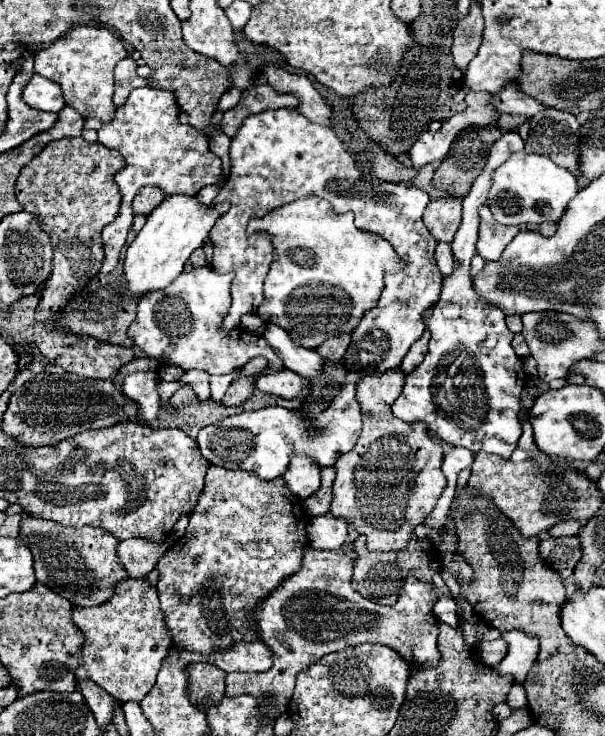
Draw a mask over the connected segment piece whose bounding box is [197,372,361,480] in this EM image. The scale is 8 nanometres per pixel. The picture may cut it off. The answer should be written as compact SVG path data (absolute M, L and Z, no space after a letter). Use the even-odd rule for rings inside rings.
M349 372L341 385L339 396L333 400L331 408L323 412L317 420L317 428L311 426L311 420L303 420L297 410L287 410L281 406L267 406L257 412L243 412L237 416L223 418L211 426L205 426L197 434L197 448L201 456L213 464L231 470L249 470L263 480L273 480L283 476L289 464L291 452L307 454L319 462L319 466L333 466L337 458L349 452L361 432L361 406L355 398L355 388L359 376Z

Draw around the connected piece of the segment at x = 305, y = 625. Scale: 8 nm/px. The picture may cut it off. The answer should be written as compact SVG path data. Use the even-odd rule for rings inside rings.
M307 548L303 556L301 570L289 578L283 580L263 604L259 604L253 610L251 620L255 622L255 632L259 640L273 652L273 666L267 672L231 672L225 678L225 694L227 696L239 696L239 694L253 694L261 700L267 700L275 704L269 710L269 716L275 718L275 714L285 714L287 704L291 700L291 692L295 688L295 676L303 670L309 668L309 664L315 660L321 660L325 654L335 652L335 650L345 650L349 646L359 646L365 642L379 642L395 652L399 652L409 664L423 664L431 666L439 662L439 650L437 650L437 620L433 616L433 604L437 600L437 588L427 586L419 582L417 578L409 576L403 587L397 604L393 606L379 606L363 596L359 596L351 588L351 576L353 576L353 558L345 554L341 548L339 550L313 550Z

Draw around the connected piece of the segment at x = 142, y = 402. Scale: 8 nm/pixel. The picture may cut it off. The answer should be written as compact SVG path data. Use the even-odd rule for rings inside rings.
M133 372L123 378L123 394L137 402L141 424L149 424L157 418L157 412L161 408L157 386L159 386L157 372Z

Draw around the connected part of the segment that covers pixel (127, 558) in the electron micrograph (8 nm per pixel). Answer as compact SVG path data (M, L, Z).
M129 538L117 544L117 556L129 576L147 576L165 554L163 544L147 544L147 540Z

